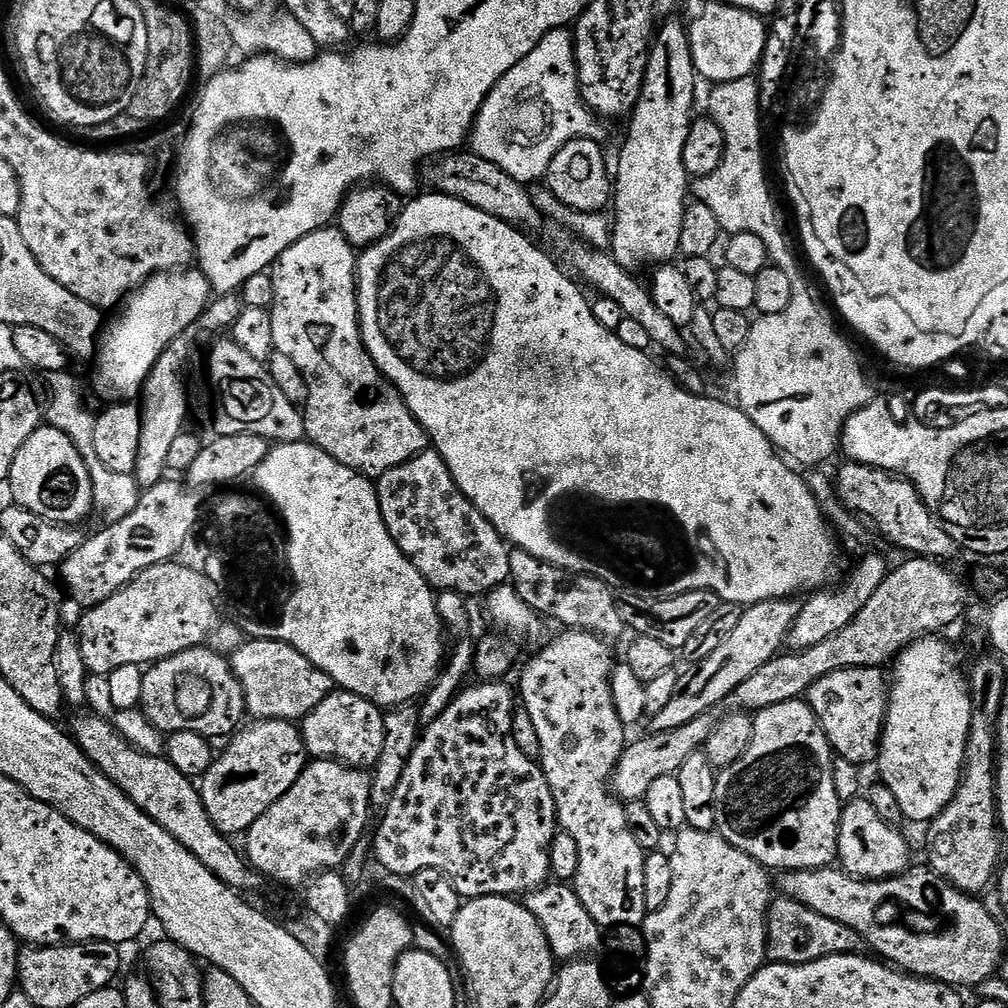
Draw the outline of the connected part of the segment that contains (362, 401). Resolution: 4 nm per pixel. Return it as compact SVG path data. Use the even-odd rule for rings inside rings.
M329 226L306 234L306 238L294 242L294 246L290 246L276 259L276 263L270 269L272 278L272 306L270 311L272 325L274 326L272 347L277 353L285 355L293 363L302 380L304 376L304 384L308 387L308 397L305 398L304 404L302 403L305 437L342 466L355 468L362 476L378 478L382 474L386 474L386 470L394 470L405 464L407 460L414 459L419 452L425 451L429 447L430 441L427 432L404 405L399 395L389 385L388 389L380 381L380 372L372 365L372 360L368 357L367 350L364 349L364 340L360 337L360 308L356 305L356 256L358 256L357 249L353 248L351 242L341 234L339 227Z

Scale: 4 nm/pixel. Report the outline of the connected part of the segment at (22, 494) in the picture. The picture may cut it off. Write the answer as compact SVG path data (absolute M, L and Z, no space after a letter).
M41 426L30 434L14 458L7 483L12 486L11 499L15 503L52 524L76 526L93 511L92 479L88 468L72 439L51 426Z

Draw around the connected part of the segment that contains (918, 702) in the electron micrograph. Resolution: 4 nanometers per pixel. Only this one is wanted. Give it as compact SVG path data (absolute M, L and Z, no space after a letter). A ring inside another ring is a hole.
M935 635L909 644L891 665L888 689L888 712L884 715L884 732L880 736L879 779L894 792L899 814L908 820L933 821L956 796L964 772L967 734L971 720L971 694L966 672L956 661L956 652Z

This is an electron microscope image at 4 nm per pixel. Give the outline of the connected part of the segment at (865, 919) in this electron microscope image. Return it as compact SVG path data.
M836 866L815 868L809 872L780 872L778 876L780 878L780 884L778 880L778 892L781 897L797 900L800 904L806 905L807 908L814 910L818 914L826 914L826 918L834 918L834 922L842 922L842 926L850 926L850 930L854 930L859 934L869 949L873 948L871 951L877 957L883 958L889 965L895 966L897 969L913 976L939 980L942 984L951 984L960 990L965 990L964 988L975 989L982 982L993 979L997 975L1001 960L1005 959L1006 956L1006 952L1004 952L1004 932L1000 929L998 922L1000 920L988 912L983 899L977 898L975 895L968 895L962 889L956 888L949 880L939 876L928 866L923 866L923 868L916 867L909 867L908 871L900 876L892 876L888 880L861 880L860 877L851 876L849 872L843 871Z

